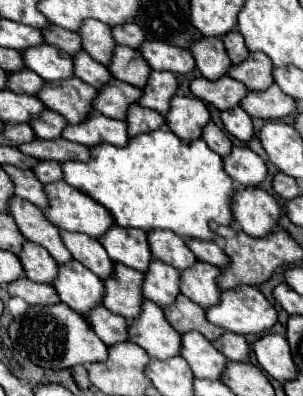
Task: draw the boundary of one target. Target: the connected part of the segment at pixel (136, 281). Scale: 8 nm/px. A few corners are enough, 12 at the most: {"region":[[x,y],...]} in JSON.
{"region":[[114,263],[102,305],[126,321],[140,313],[140,271]]}

